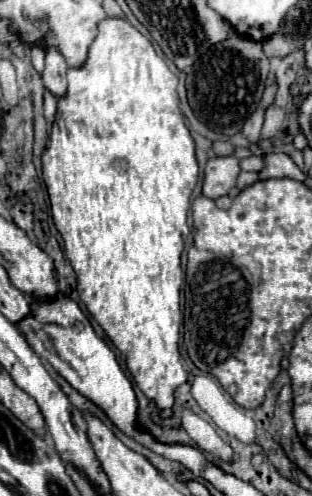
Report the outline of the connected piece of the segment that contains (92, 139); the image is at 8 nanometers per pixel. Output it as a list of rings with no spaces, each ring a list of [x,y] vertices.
[[[107,16],[99,22],[99,34],[95,42],[89,46],[89,56],[83,66],[67,70],[67,92],[57,100],[57,120],[53,122],[49,144],[41,156],[43,162],[43,180],[49,192],[51,216],[53,224],[63,236],[65,254],[77,272],[77,290],[81,300],[85,302],[89,314],[99,322],[105,334],[111,338],[117,350],[121,350],[121,358],[127,364],[127,370],[135,378],[137,386],[143,390],[147,398],[157,402],[163,410],[163,416],[171,414],[173,406],[173,390],[187,380],[187,372],[179,362],[179,326],[182,324],[182,313],[179,310],[179,290],[184,283],[184,270],[181,267],[181,254],[185,246],[185,238],[189,234],[187,226],[187,210],[191,204],[193,188],[197,185],[197,158],[195,158],[195,142],[185,126],[185,118],[179,110],[179,96],[177,96],[177,76],[171,74],[165,60],[157,56],[153,44],[127,20]]]

